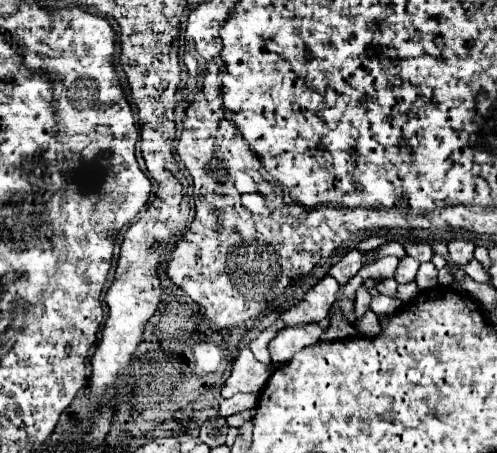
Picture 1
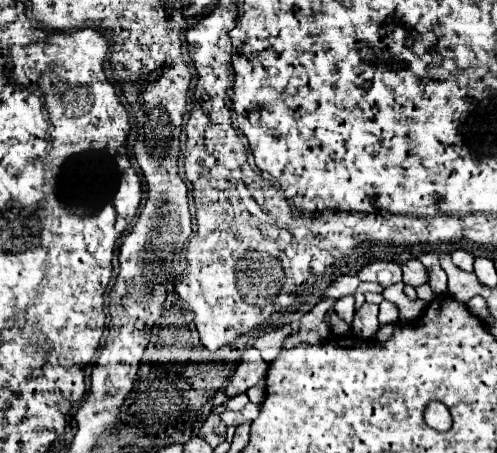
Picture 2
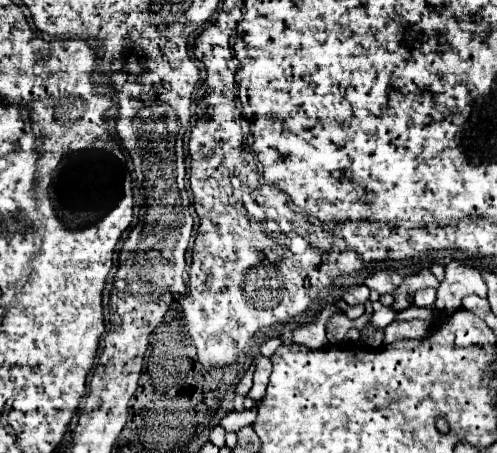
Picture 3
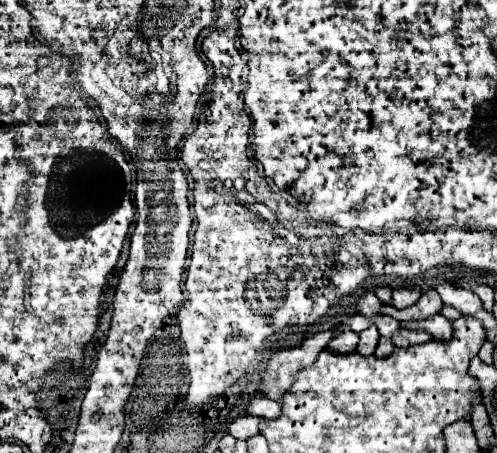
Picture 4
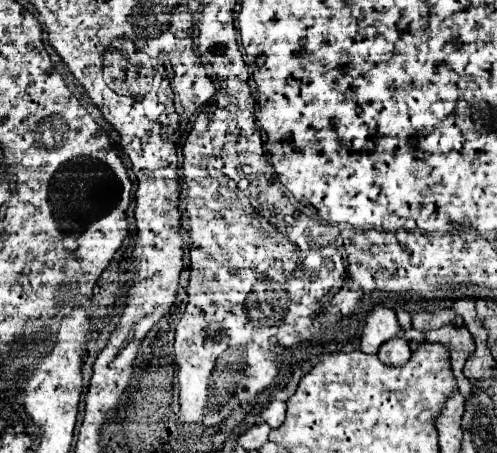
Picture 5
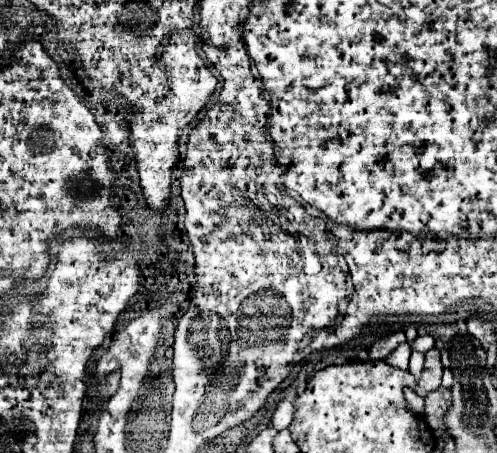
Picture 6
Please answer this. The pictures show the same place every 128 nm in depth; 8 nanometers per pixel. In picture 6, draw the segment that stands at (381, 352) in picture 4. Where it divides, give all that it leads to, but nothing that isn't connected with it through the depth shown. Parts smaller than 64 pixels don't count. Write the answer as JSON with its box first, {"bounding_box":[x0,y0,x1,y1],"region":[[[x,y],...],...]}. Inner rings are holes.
{"bounding_box":[386,342,412,370],"region":[[[404,342],[404,344],[400,344],[400,346],[392,352],[392,356],[390,356],[386,362],[388,362],[390,366],[396,366],[396,368],[402,368],[402,370],[408,370],[408,358],[410,358],[410,354],[412,354],[410,344]]]}

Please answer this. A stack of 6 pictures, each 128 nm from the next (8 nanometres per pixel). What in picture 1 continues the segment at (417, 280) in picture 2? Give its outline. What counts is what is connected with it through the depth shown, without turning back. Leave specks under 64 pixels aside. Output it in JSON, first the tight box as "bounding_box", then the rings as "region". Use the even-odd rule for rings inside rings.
{"bounding_box":[396,256,418,284],"region":[[[404,256],[398,264],[398,270],[396,270],[396,282],[398,284],[408,284],[408,282],[414,282],[416,280],[416,272],[418,272],[418,262],[410,256]]]}

